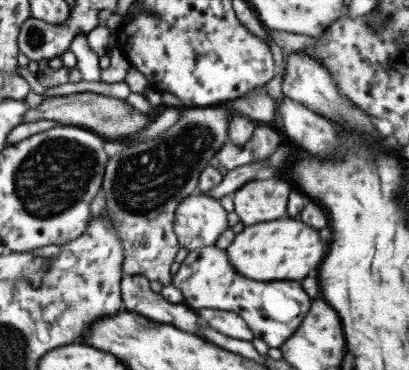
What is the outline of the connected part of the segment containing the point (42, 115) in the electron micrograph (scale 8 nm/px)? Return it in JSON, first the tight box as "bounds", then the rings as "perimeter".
{"bounds":[22,92,148,139],"perimeter":[[[78,92],[66,96],[43,97],[35,109],[28,108],[23,114],[22,123],[35,123],[39,119],[58,121],[65,126],[77,126],[99,134],[105,139],[119,139],[133,135],[148,126],[147,113],[140,113],[126,104],[125,99],[117,99],[94,92]]]}

